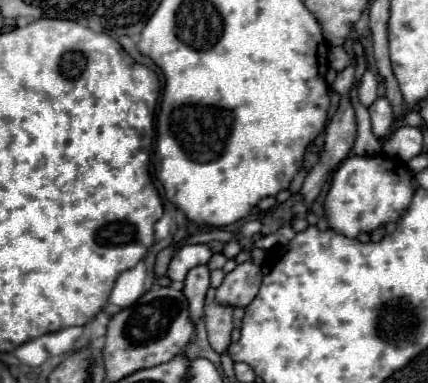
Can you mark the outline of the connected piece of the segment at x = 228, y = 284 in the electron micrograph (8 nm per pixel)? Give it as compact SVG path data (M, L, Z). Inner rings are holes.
M252 261L238 265L232 273L228 273L222 285L216 289L216 303L218 305L232 305L232 307L246 307L260 289L260 267Z

